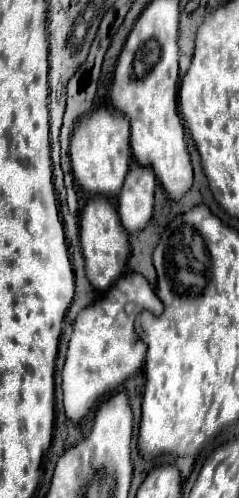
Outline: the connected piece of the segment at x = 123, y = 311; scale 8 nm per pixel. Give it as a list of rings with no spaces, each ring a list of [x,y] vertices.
[[[131,272],[119,278],[119,282],[115,282],[115,286],[95,302],[95,306],[81,310],[75,318],[63,366],[63,402],[67,418],[73,424],[81,424],[103,394],[123,386],[131,374],[143,368],[147,346],[133,330],[133,322],[143,310],[159,316],[163,312],[163,304],[159,302],[153,286],[141,274]]]

